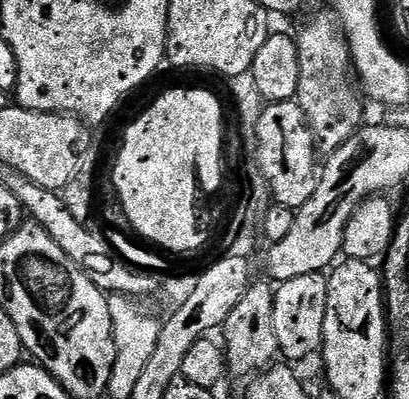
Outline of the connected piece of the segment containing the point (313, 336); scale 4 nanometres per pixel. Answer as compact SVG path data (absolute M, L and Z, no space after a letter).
M320 272L303 274L303 278L291 278L276 285L277 293L272 293L273 313L271 322L275 326L275 342L278 353L289 360L305 360L312 352L316 353L321 347L323 338L323 322L327 314L327 298L329 297L329 281Z

